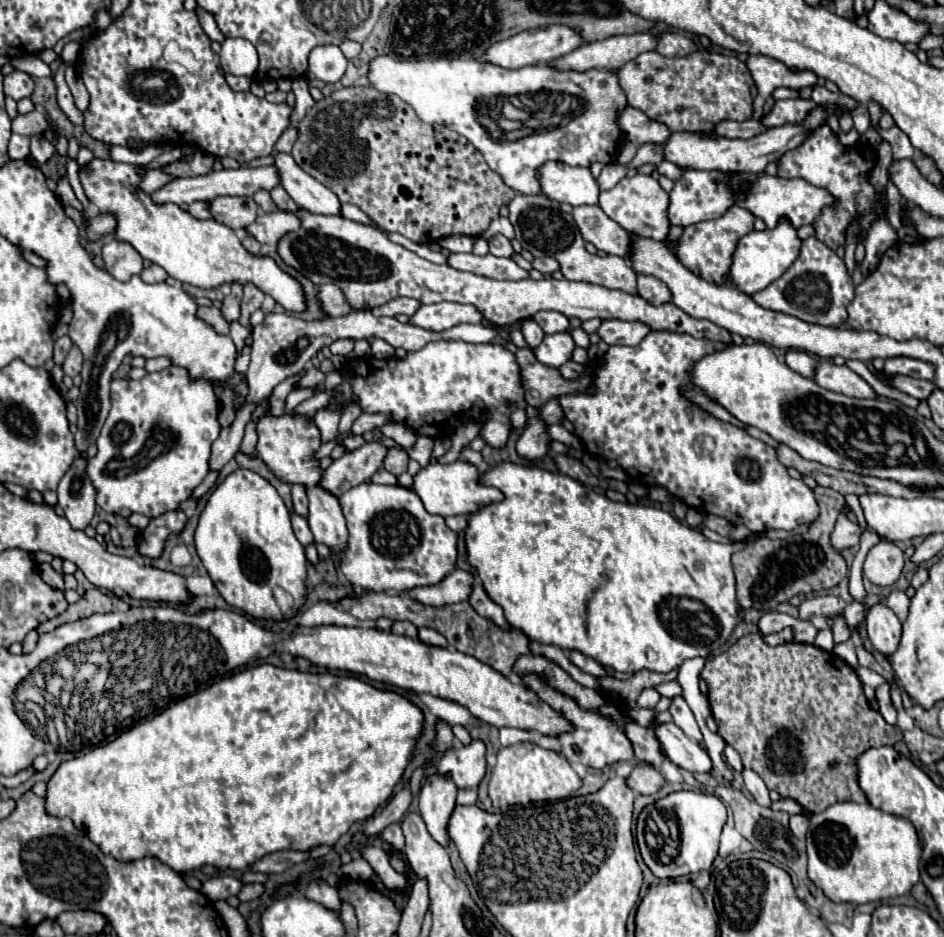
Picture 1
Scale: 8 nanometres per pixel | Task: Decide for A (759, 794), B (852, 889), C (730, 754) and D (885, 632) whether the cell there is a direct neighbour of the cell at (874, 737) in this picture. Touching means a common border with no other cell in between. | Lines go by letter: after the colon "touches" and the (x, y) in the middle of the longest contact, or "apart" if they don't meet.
A: touches (758, 776)
B: touches (838, 802)
C: touches (738, 753)
D: apart

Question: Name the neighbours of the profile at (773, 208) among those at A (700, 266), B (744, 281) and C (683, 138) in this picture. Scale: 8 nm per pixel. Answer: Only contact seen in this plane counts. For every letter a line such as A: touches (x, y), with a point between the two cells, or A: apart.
A: touches (747, 209)
B: touches (786, 218)
C: touches (748, 172)

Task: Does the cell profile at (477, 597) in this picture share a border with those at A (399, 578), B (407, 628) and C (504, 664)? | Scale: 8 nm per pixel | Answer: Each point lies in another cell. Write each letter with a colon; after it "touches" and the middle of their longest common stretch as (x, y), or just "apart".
A: apart
B: apart
C: touches (485, 616)

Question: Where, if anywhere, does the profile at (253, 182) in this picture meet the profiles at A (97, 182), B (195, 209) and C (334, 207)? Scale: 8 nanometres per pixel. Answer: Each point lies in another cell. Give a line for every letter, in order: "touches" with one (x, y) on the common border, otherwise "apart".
A: touches (162, 204)
B: touches (198, 200)
C: touches (278, 172)

